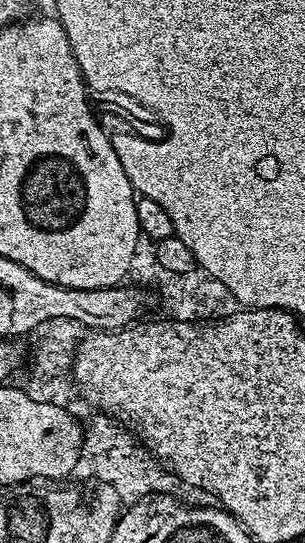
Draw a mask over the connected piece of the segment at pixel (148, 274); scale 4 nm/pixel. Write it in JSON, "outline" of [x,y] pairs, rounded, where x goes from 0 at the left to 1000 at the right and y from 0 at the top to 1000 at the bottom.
{"outline":[[[462,436],[443,449],[439,468],[430,471],[423,512],[452,525],[511,519],[538,571],[557,587],[584,593],[702,591],[761,578],[777,564],[741,527],[705,516],[682,501],[646,492],[626,501],[551,501],[518,483],[511,448],[482,436]]]}

